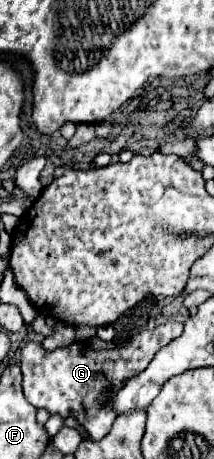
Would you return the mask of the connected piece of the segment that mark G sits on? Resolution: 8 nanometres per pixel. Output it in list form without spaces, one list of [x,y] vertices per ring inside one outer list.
[[[168,320],[152,330],[142,330],[136,336],[128,338],[126,344],[120,344],[112,350],[92,350],[80,342],[72,342],[66,348],[58,348],[54,352],[44,352],[38,342],[28,342],[22,350],[22,388],[26,400],[44,408],[50,414],[58,414],[62,418],[76,418],[80,426],[88,432],[90,440],[102,440],[116,420],[114,412],[114,392],[122,388],[132,376],[146,370],[154,354],[170,344],[174,338],[182,334],[182,324]]]

